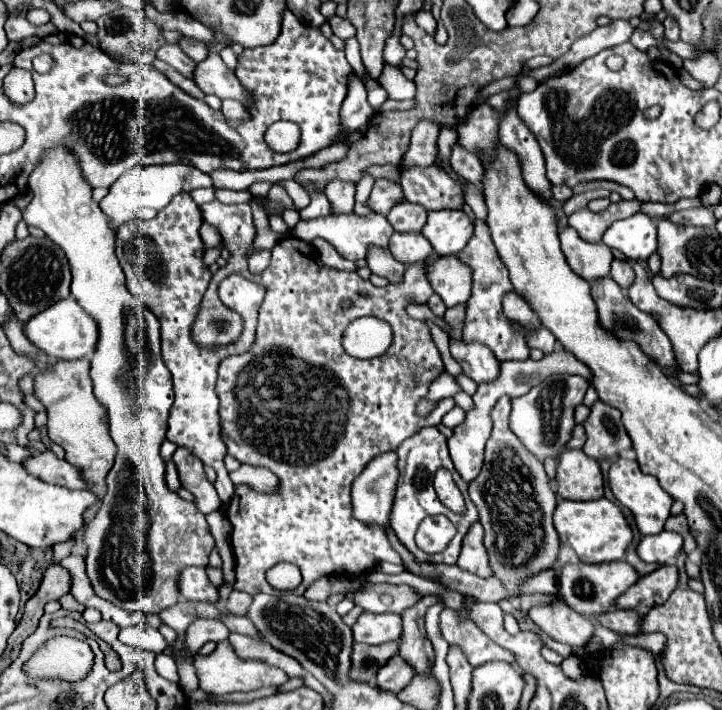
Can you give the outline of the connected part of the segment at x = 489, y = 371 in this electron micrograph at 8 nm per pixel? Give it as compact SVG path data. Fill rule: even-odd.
M451 340L451 354L461 364L463 374L475 380L477 384L493 382L499 378L499 372L501 372L499 362L495 360L495 356L491 356L487 346L463 344L463 340L459 342Z

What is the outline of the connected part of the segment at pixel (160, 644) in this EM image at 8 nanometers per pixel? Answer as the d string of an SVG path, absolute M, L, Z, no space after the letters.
M143 622L139 626L123 628L119 632L119 640L123 644L131 644L131 646L137 646L137 648L149 650L149 652L163 652L167 648L167 642L159 634L159 630L153 630L147 622Z

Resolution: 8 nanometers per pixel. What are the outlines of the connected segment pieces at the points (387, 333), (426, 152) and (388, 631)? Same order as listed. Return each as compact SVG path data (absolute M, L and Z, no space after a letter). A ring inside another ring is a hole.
M375 316L353 320L343 334L343 348L355 358L375 358L391 346L391 326Z
M421 120L412 132L409 152L403 158L401 170L409 168L409 166L431 166L435 162L435 156L437 156L439 132L440 127L437 124Z
M363 612L353 624L353 638L365 644L383 644L397 640L401 632L399 614L371 614Z

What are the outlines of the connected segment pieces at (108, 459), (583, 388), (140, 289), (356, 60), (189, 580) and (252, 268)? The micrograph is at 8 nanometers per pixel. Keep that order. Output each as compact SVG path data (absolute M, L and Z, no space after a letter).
M79 358L71 362L59 360L51 366L47 374L37 374L35 396L47 406L49 438L59 444L65 450L67 460L81 470L81 476L83 480L87 480L89 490L95 492L97 498L103 498L103 492L107 492L105 478L111 470L117 448L107 432L103 406L93 396L89 378L89 358Z
M579 375L549 376L539 386L529 390L525 396L513 398L513 412L509 426L519 436L529 452L533 452L541 462L547 456L557 458L559 452L565 448L567 440L571 438L571 430L575 426L573 410L577 404L583 402L590 382Z
M177 194L153 220L129 220L117 228L117 258L127 276L129 292L145 304L161 322L161 352L173 374L175 402L169 412L167 440L189 448L205 466L215 468L215 490L223 504L233 496L233 482L223 464L227 448L219 436L219 398L215 394L217 368L231 354L245 354L255 341L258 314L263 302L263 286L231 274L219 284L219 298L225 306L238 312L243 319L241 340L221 348L199 348L191 340L191 324L199 312L201 298L209 284L209 270L203 262L205 244L199 236L203 216L189 194Z
M349 38L349 40L345 42L345 56L347 56L347 62L353 66L353 70L357 72L359 80L365 84L365 80L367 80L365 74L369 74L369 72L367 72L367 68L363 68L361 54L359 54L359 44L357 44L355 38Z
M185 568L183 576L179 576L179 590L187 600L219 602L219 588L207 578L205 568Z
M261 250L261 252L253 254L249 258L249 272L251 274L261 274L269 266L269 258L271 258L271 252L269 250Z

